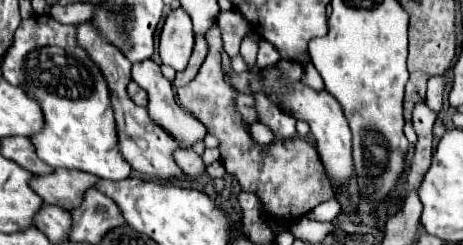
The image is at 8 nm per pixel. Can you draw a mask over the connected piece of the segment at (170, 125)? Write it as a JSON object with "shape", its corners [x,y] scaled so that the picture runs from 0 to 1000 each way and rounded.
{"shape":[[[315,245],[315,253],[298,253],[285,269],[285,327],[311,359],[320,376],[320,465],[324,482],[346,514],[354,522],[380,580],[389,604],[397,612],[410,612],[428,571],[441,571],[441,555],[449,547],[445,514],[423,482],[415,473],[410,457],[393,449],[384,424],[380,424],[380,400],[376,400],[376,367],[371,367],[371,335],[363,335],[350,294],[346,294],[346,269],[333,253],[333,245]]]}

